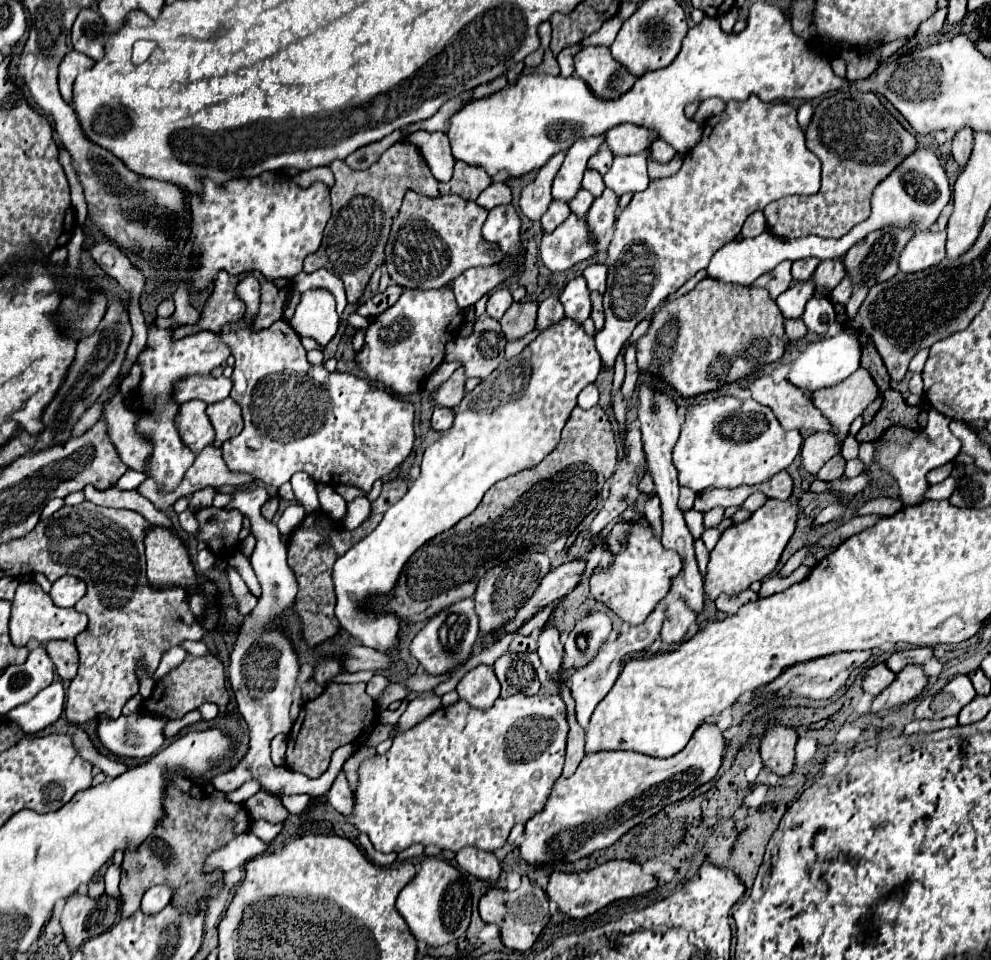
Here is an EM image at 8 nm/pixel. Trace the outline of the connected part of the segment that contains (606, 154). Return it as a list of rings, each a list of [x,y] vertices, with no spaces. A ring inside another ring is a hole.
[[[602,144],[600,152],[598,152],[598,154],[594,154],[594,156],[588,160],[588,168],[598,170],[600,174],[606,174],[606,172],[610,170],[612,160],[614,160],[614,154],[610,152],[610,148],[608,148],[606,144]]]

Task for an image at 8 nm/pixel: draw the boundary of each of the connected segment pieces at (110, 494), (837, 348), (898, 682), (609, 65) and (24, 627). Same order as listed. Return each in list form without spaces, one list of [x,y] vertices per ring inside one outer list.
[[[92,486],[84,488],[84,496],[88,502],[94,502],[98,506],[114,506],[114,508],[126,508],[126,510],[136,510],[142,514],[152,526],[162,526],[162,528],[172,528],[170,518],[164,512],[158,512],[154,504],[150,504],[142,494],[138,492],[128,492],[120,488],[110,488],[110,490],[96,490]]]
[[[840,332],[832,338],[822,338],[822,340],[814,340],[808,342],[806,348],[800,350],[798,358],[790,362],[790,370],[786,374],[786,380],[790,384],[794,384],[800,390],[808,390],[814,392],[818,388],[826,388],[832,384],[842,382],[844,378],[848,378],[852,372],[856,372],[860,368],[860,342],[858,342],[858,334],[856,332]]]
[[[908,664],[906,668],[902,668],[902,672],[896,674],[894,682],[874,698],[870,710],[884,712],[896,704],[910,702],[912,698],[920,696],[926,682],[928,682],[928,678],[926,678],[924,670],[918,664]]]
[[[588,46],[574,56],[574,74],[580,76],[602,100],[616,100],[626,94],[636,76],[630,74],[620,62],[616,62],[606,46]]]
[[[20,582],[12,600],[10,614],[10,640],[14,646],[26,646],[30,640],[46,644],[50,640],[74,640],[88,626],[88,618],[74,608],[58,608],[52,598],[36,582]]]

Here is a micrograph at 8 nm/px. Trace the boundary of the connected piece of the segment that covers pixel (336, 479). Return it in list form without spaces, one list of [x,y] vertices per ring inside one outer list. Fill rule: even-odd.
[[[248,276],[246,280],[242,280],[236,288],[238,296],[244,300],[246,304],[246,318],[238,324],[232,324],[232,326],[226,326],[224,332],[222,332],[222,340],[232,348],[232,356],[236,358],[234,362],[234,372],[232,372],[232,392],[230,392],[230,398],[234,402],[238,402],[242,406],[242,418],[244,418],[244,430],[232,438],[232,440],[226,440],[222,444],[222,458],[224,462],[228,464],[230,470],[234,472],[248,472],[252,474],[256,480],[262,480],[268,488],[280,488],[284,482],[290,480],[290,476],[298,470],[304,470],[308,472],[316,482],[332,482],[332,484],[352,484],[360,490],[370,490],[372,484],[378,480],[378,478],[384,478],[386,474],[390,474],[398,464],[402,464],[402,460],[412,452],[412,446],[414,446],[414,408],[408,400],[404,398],[398,398],[398,396],[392,396],[384,390],[378,390],[378,388],[372,388],[372,384],[368,384],[366,380],[362,378],[356,378],[352,374],[340,374],[340,372],[328,372],[324,366],[312,366],[308,360],[306,360],[306,350],[304,346],[300,344],[300,336],[292,330],[292,326],[284,320],[278,320],[276,324],[272,324],[270,328],[266,330],[260,330],[260,332],[252,332],[252,328],[248,326],[248,322],[254,318],[254,312],[258,312],[258,304],[260,304],[260,284],[254,276]]]

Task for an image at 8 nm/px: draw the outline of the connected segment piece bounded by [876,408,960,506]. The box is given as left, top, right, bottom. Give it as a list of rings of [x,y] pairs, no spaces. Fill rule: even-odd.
[[[932,408],[928,426],[914,440],[910,440],[906,444],[888,442],[888,440],[882,442],[876,462],[880,464],[880,470],[888,472],[900,484],[900,494],[902,494],[904,506],[914,506],[924,500],[922,496],[928,490],[926,474],[946,462],[952,462],[958,452],[960,452],[960,440],[956,436],[952,436],[952,432],[949,430],[948,416],[944,416]]]

